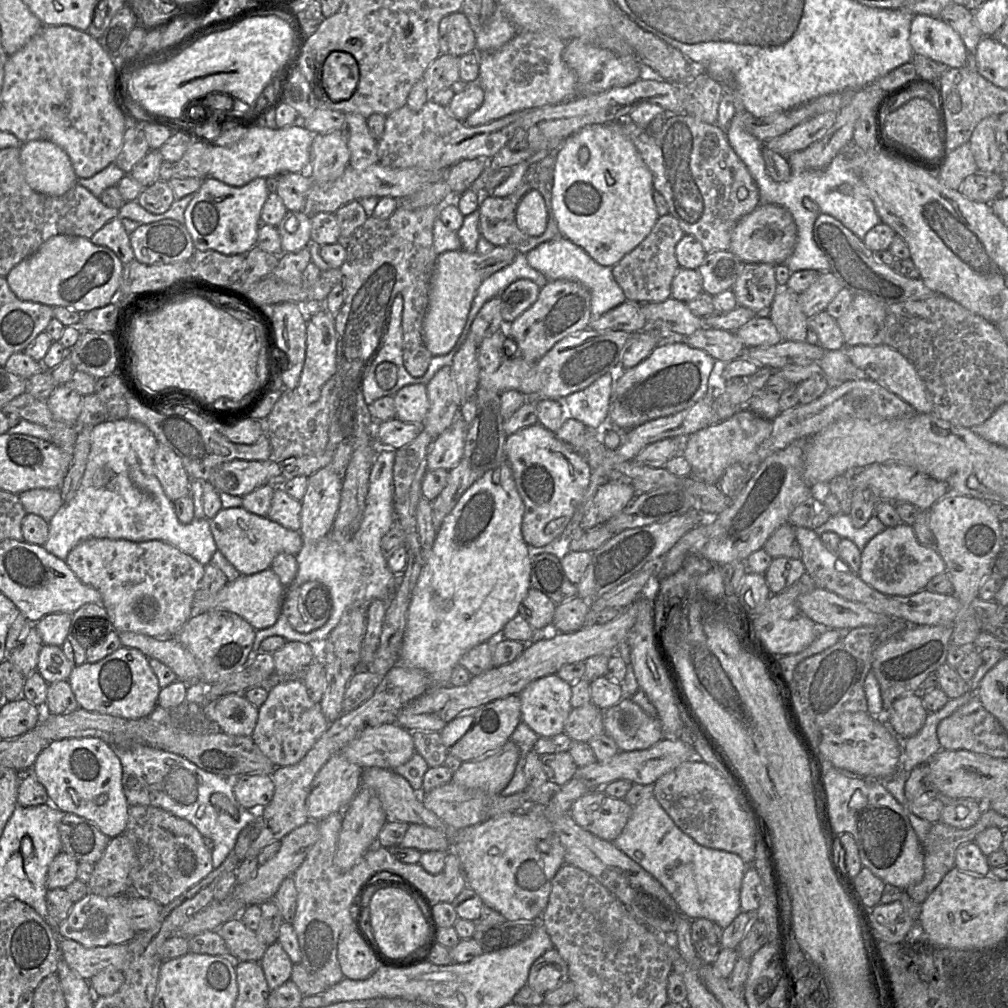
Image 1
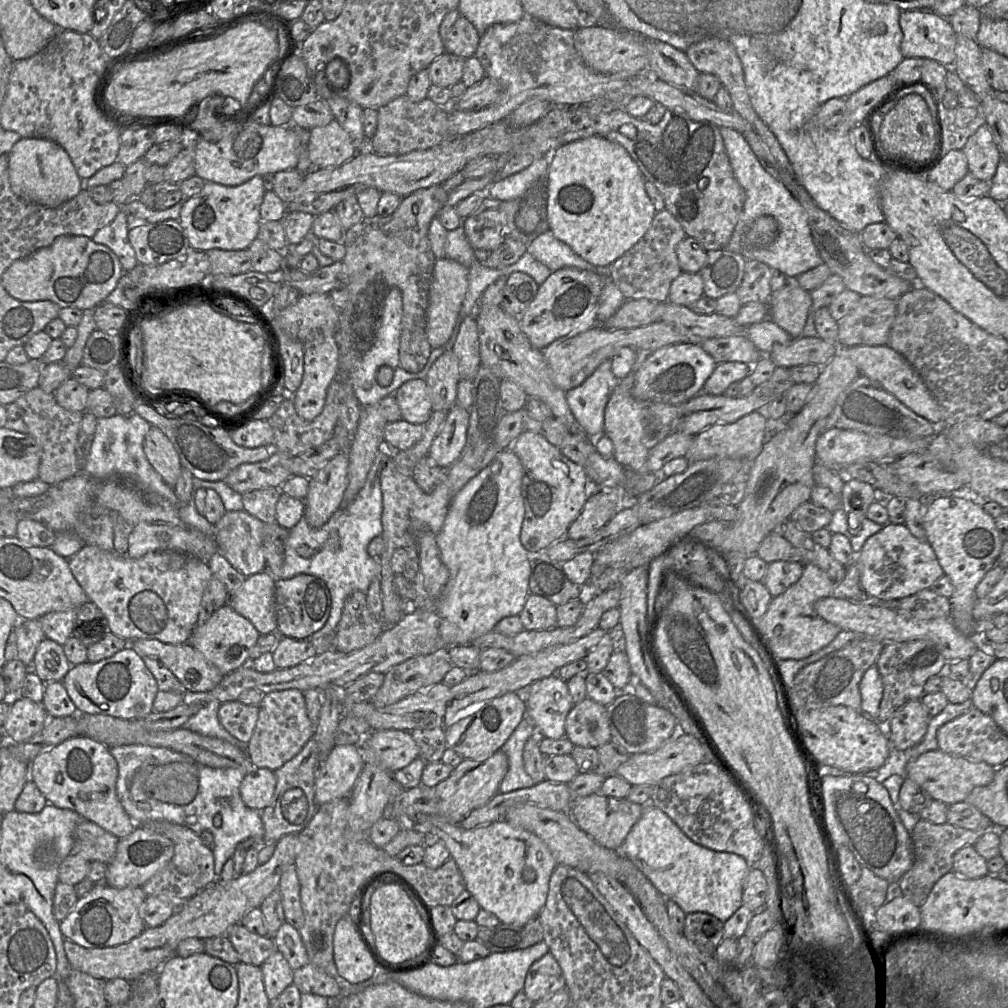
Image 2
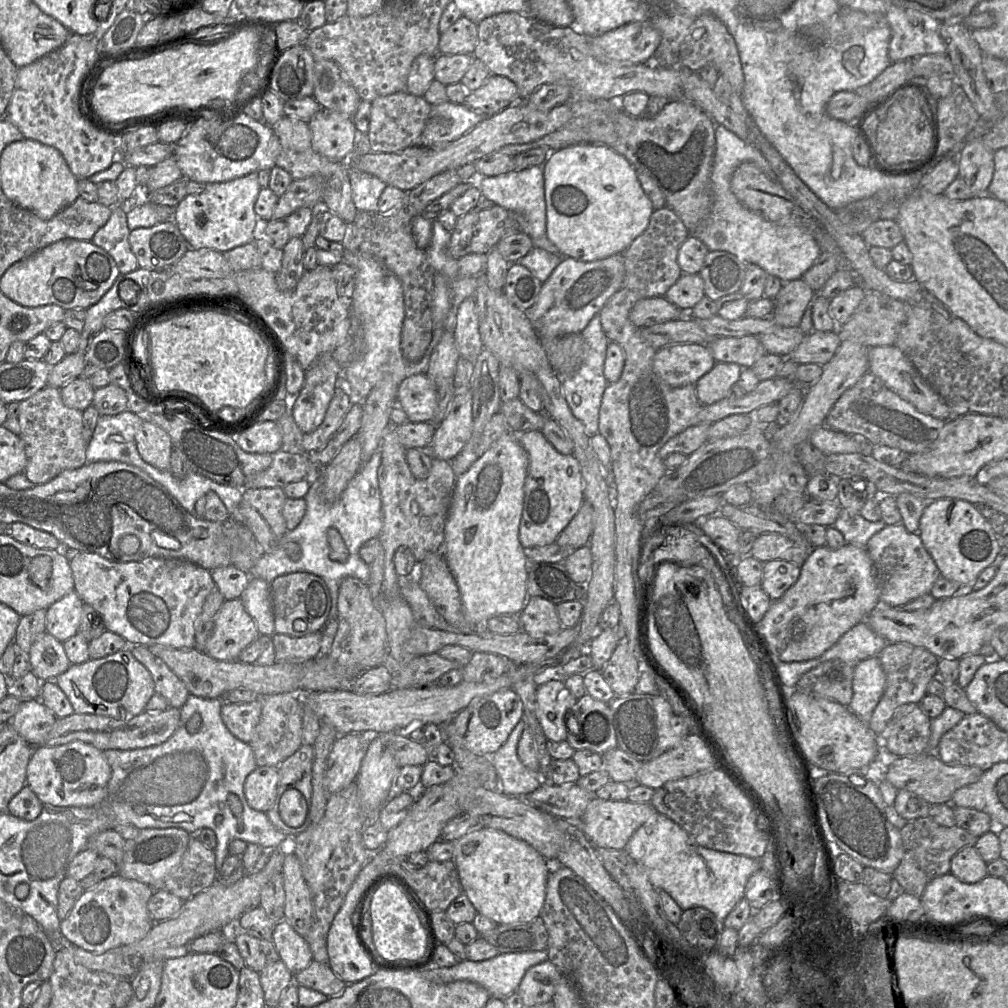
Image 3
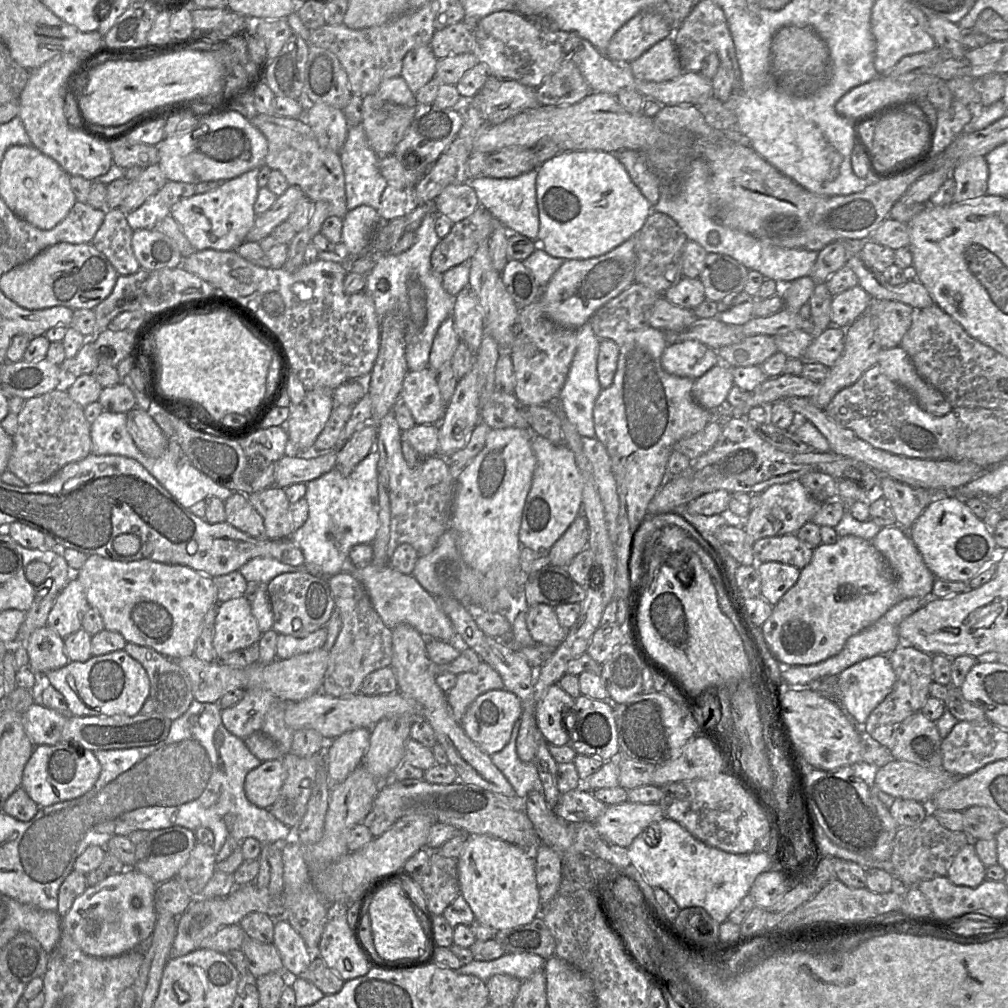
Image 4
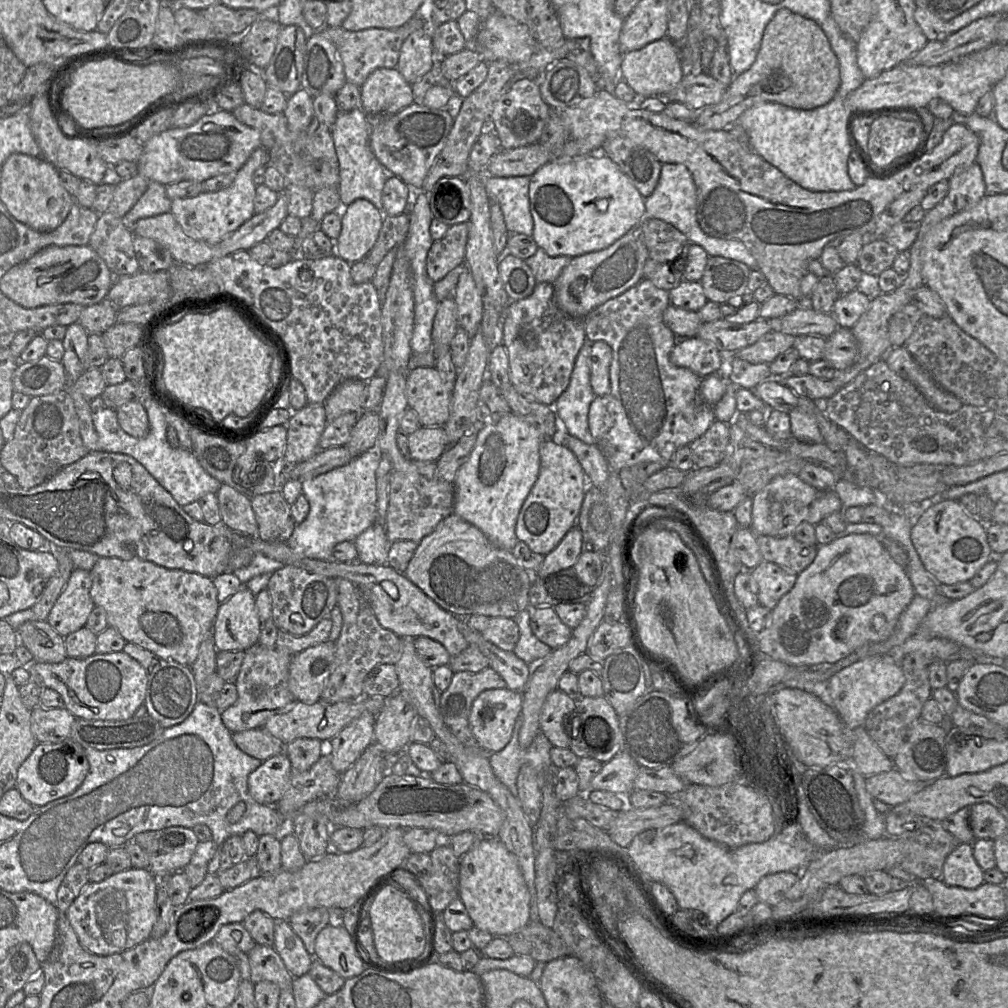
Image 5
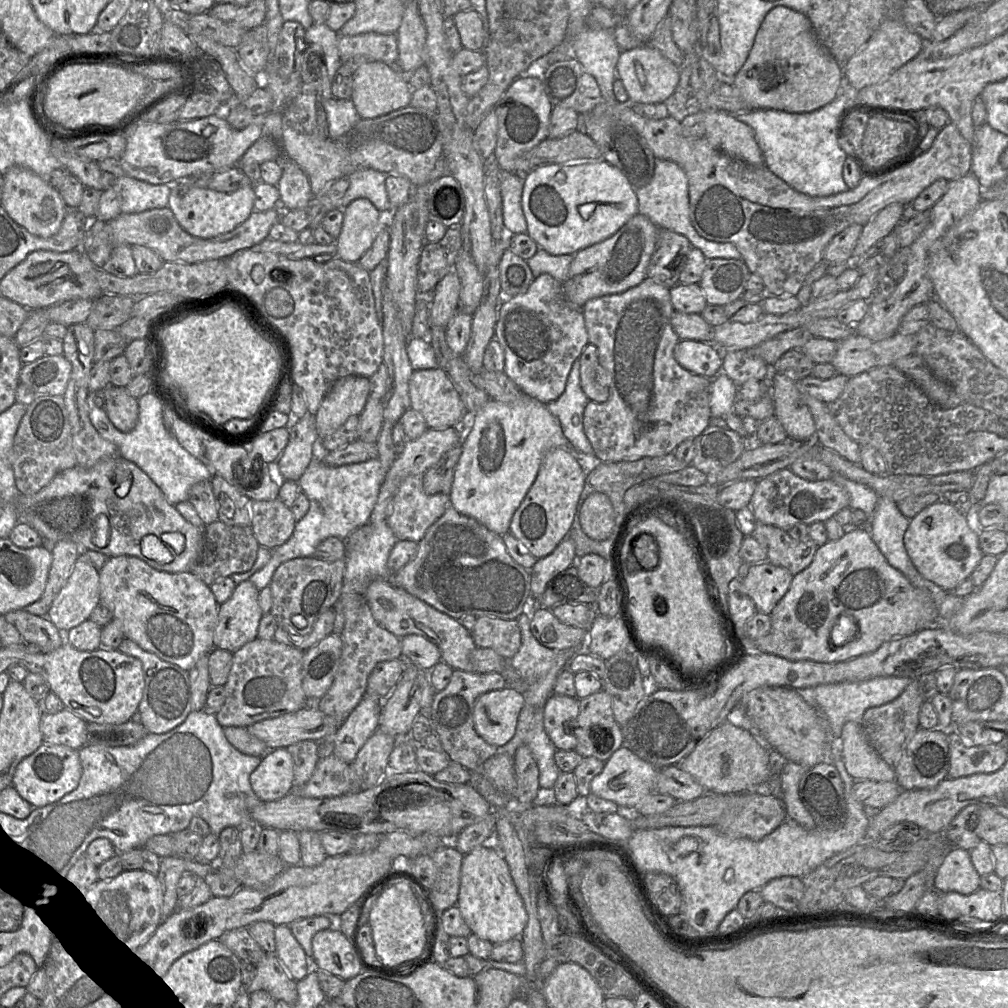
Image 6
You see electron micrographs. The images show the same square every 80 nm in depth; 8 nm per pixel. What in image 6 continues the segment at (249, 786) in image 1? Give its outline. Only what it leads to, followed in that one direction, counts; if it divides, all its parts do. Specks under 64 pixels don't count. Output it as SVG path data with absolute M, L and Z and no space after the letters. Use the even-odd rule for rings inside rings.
M287 748L269 750L250 774L250 784L261 801L275 801L293 787L293 758Z

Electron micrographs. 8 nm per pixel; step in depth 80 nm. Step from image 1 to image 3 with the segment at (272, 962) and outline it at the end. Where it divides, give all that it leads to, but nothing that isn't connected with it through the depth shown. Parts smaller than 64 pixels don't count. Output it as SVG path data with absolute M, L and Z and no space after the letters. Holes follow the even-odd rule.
M279 959L260 972L260 983L266 1006L276 1007L285 989L294 983L294 974Z

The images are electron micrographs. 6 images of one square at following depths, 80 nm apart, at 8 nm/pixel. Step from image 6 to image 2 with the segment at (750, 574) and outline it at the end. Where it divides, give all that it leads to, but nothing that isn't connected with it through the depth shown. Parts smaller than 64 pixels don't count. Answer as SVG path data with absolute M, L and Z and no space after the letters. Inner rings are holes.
M776 560L767 564L762 582L772 597L780 595L795 583L801 577L804 569L804 564L801 562Z

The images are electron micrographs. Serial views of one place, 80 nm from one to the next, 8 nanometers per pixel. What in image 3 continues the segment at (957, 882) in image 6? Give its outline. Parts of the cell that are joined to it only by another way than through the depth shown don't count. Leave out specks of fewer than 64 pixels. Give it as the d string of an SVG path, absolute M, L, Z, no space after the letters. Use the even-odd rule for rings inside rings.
M966 846L952 858L950 873L965 883L976 883L986 877L987 863L974 846Z

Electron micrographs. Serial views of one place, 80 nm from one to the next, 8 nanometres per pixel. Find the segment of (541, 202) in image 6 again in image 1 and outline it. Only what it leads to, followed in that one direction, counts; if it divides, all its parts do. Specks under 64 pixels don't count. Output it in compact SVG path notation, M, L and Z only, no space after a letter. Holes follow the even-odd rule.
M622 120L587 125L569 136L557 151L552 212L560 234L583 248L600 265L613 267L649 235L660 216L653 191L653 175L626 134Z

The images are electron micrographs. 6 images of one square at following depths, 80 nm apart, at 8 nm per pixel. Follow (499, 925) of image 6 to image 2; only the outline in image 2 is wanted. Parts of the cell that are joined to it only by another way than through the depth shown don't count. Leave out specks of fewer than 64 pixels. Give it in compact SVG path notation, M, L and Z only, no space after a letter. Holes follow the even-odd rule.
M502 820L472 830L463 829L458 824L435 824L429 830L429 836L446 846L463 877L465 890L471 893L481 909L495 914L505 924L524 924L538 917L557 863L546 844L535 834Z

